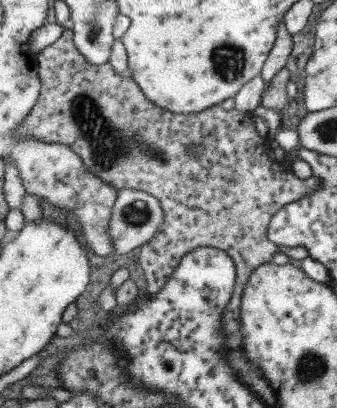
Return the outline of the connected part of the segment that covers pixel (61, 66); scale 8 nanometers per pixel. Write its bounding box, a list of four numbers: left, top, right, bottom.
[16,26,321,350]

